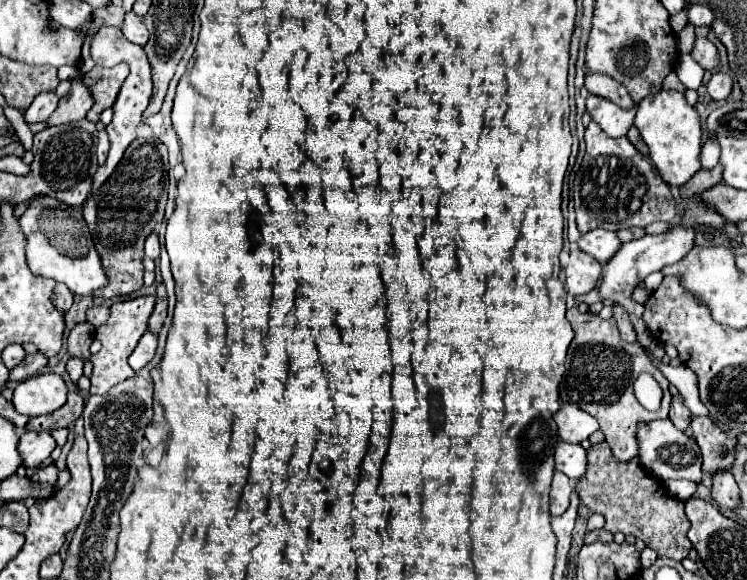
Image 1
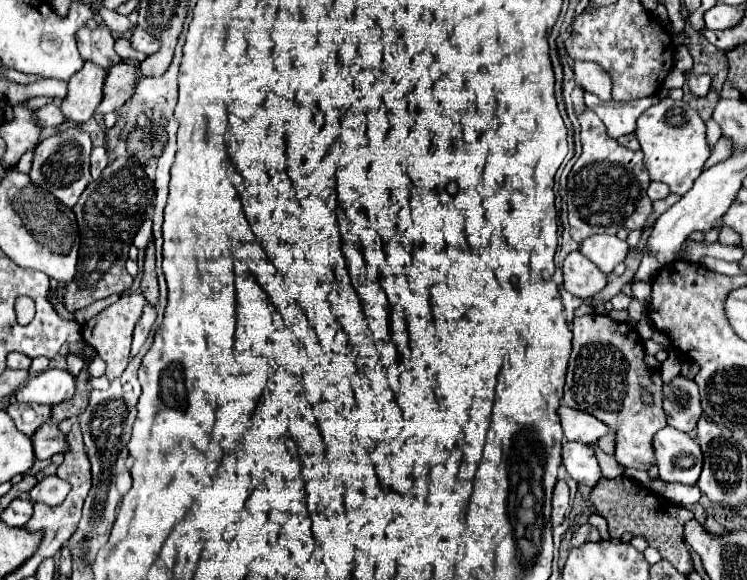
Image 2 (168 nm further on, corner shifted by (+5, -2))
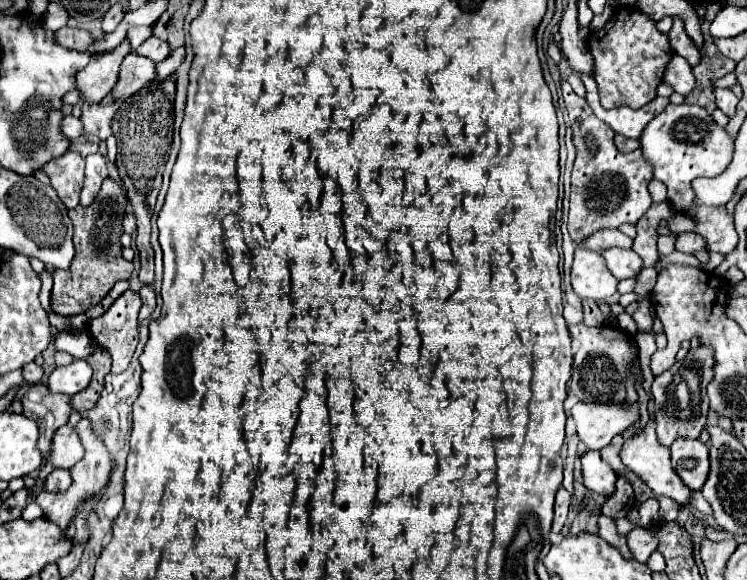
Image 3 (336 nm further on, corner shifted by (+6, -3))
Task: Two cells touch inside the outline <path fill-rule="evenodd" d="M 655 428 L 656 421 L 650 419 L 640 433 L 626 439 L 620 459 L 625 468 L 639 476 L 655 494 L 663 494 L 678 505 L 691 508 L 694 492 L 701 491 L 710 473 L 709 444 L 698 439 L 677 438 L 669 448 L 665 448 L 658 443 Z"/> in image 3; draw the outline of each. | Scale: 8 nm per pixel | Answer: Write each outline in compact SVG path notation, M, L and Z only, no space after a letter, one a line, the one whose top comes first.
M650 419L640 433L626 439L620 452L620 459L625 468L639 476L655 494L663 494L678 505L691 508L694 491L684 485L679 473L676 473L676 469L671 464L671 451L658 443L655 428L656 421Z
M677 438L677 440L670 445L669 450L671 451L671 464L674 469L676 469L676 473L679 473L684 485L688 486L688 488L694 492L701 491L710 473L709 444L703 444L701 440L698 439L687 440L685 438Z

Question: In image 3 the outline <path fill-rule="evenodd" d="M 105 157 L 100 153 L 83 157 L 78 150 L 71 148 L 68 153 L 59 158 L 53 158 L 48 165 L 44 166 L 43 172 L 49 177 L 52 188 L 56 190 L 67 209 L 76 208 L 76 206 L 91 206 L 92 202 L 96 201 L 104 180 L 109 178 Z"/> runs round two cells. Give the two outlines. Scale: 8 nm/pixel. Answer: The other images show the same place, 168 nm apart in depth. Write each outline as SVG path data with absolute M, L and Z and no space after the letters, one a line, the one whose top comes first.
M71 148L68 153L53 158L44 166L43 172L67 209L79 206L85 178L85 157L78 150Z
M92 153L91 155L85 156L85 178L79 206L91 206L92 202L96 201L104 180L109 178L105 157L105 155L100 153Z

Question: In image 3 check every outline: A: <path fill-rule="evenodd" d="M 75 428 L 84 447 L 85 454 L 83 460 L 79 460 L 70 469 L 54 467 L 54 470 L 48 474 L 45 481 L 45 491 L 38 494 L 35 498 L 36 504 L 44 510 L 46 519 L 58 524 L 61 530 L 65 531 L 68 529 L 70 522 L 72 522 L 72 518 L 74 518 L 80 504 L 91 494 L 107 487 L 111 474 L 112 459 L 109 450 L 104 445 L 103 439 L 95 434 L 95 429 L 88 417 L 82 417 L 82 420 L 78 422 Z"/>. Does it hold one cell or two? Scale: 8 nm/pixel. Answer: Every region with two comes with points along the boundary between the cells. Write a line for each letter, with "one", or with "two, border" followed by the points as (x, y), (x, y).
A: two, border (70, 469), (72, 481), (66, 489), (56, 492), (45, 491)

